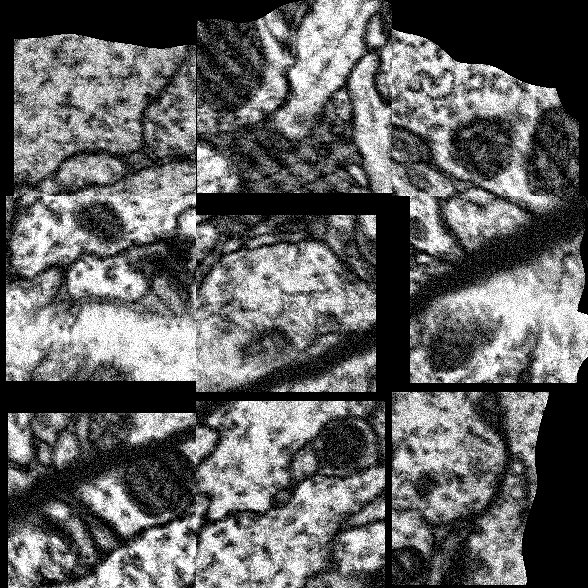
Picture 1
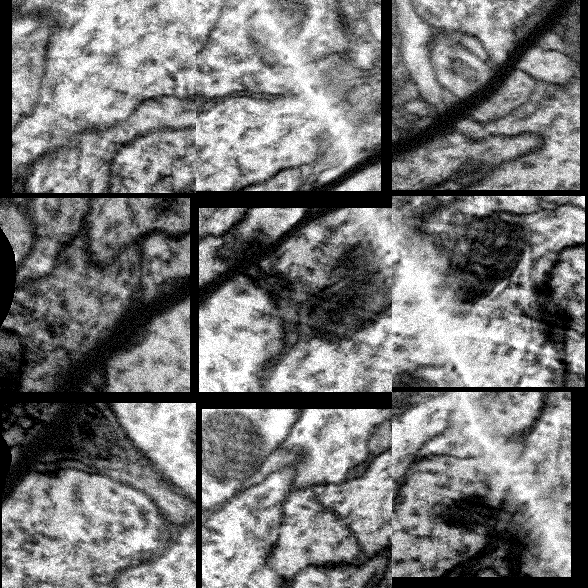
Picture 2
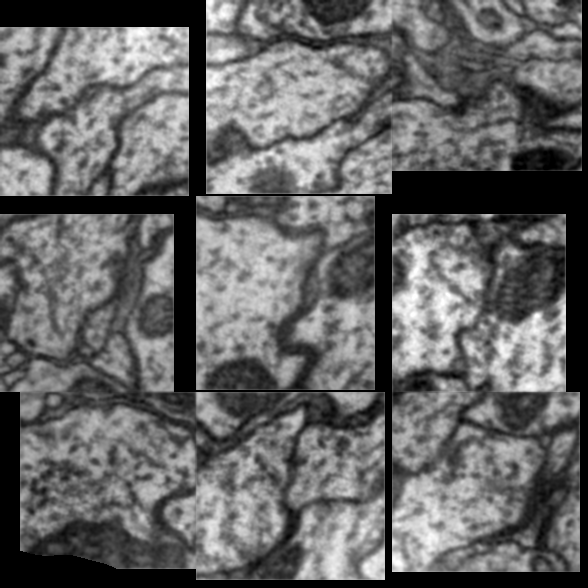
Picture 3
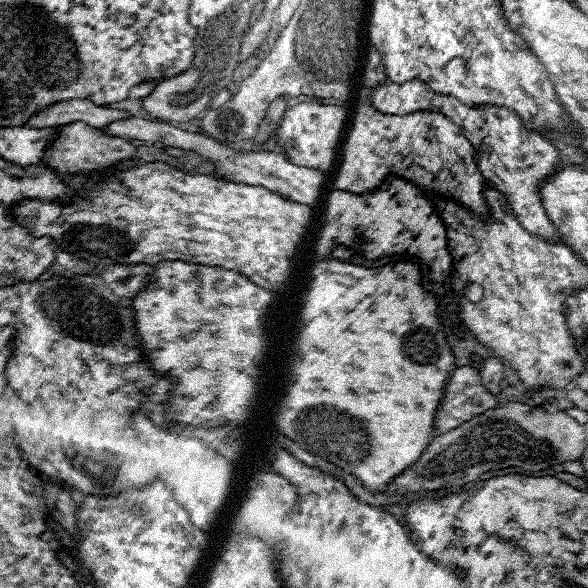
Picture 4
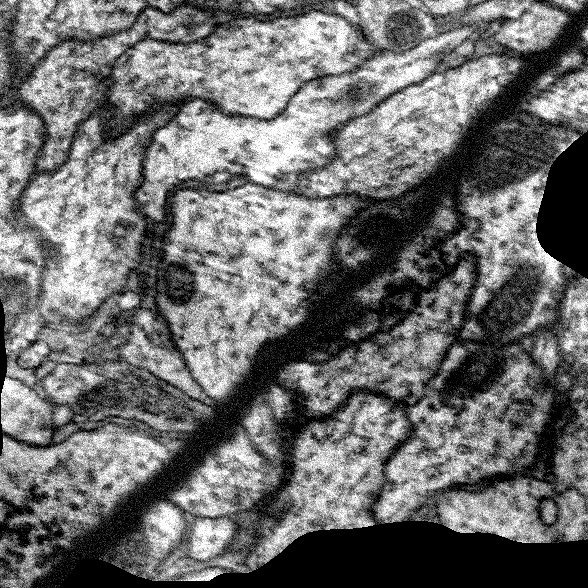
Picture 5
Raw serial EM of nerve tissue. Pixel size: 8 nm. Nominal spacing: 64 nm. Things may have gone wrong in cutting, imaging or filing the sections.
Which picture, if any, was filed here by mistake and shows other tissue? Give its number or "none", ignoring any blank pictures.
none

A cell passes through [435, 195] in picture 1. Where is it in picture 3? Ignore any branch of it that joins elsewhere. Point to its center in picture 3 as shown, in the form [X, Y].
[489, 21]

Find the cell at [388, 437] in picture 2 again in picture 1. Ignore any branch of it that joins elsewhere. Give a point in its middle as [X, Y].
[304, 463]

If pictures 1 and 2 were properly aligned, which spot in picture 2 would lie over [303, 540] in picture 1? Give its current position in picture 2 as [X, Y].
[384, 506]

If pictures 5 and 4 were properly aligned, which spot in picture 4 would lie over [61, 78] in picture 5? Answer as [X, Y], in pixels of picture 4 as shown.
[504, 137]

